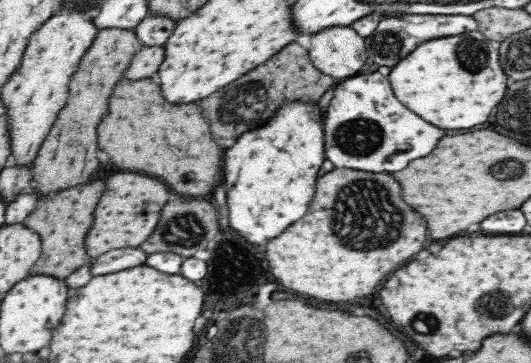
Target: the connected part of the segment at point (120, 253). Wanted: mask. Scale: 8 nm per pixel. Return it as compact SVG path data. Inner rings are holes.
M124 247L124 249L112 249L104 255L100 255L94 261L92 275L106 275L106 273L116 273L122 269L132 269L136 265L146 263L146 253L138 247Z

